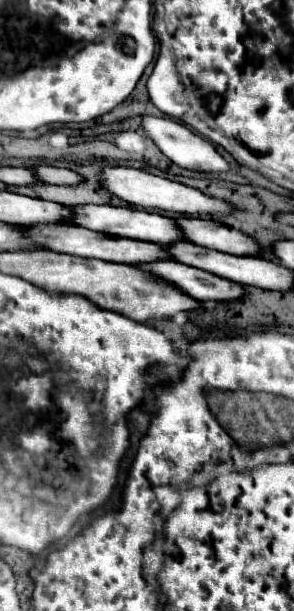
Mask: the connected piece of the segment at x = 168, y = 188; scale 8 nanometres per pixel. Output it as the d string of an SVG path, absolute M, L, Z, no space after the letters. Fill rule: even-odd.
M126 166L104 168L100 172L100 184L110 194L118 196L120 200L124 200L132 206L140 206L140 208L158 208L164 212L180 212L180 214L212 214L212 212L228 214L230 212L230 206L224 200L204 196L200 190L188 188L184 184L178 184L178 182L172 182L172 180L154 176L150 172L136 170L136 168L126 168Z

